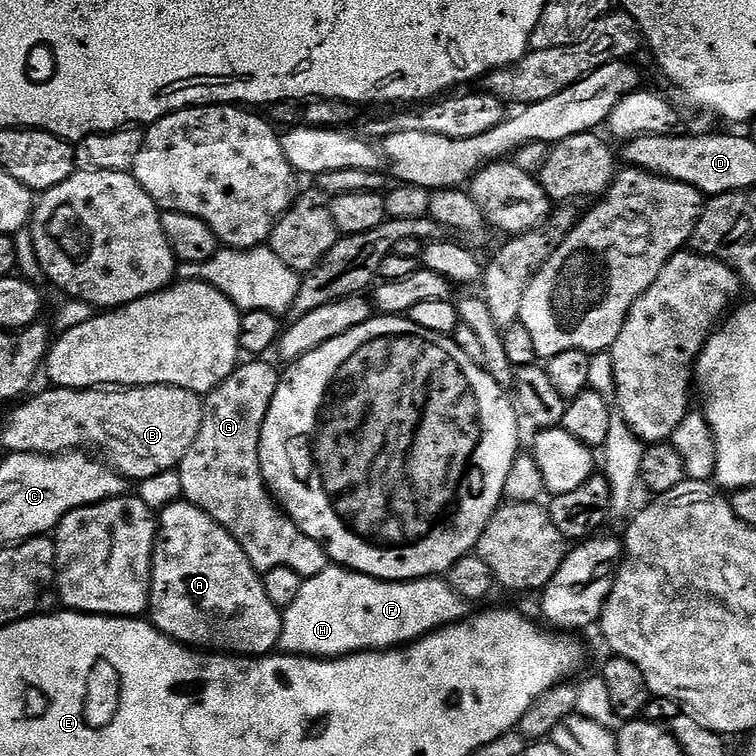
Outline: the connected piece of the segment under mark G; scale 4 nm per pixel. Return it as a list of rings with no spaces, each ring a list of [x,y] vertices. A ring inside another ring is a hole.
[[[252,358],[247,361],[249,364],[241,363],[218,387],[207,393],[202,404],[204,417],[198,434],[178,465],[180,488],[184,491],[183,499],[187,503],[210,514],[218,526],[225,528],[234,537],[257,572],[263,574],[275,568],[289,568],[301,578],[307,578],[329,568],[328,556],[321,544],[302,534],[299,526],[280,507],[273,493],[269,492],[264,475],[260,473],[260,435],[281,377],[275,366],[266,361],[264,358]]]

